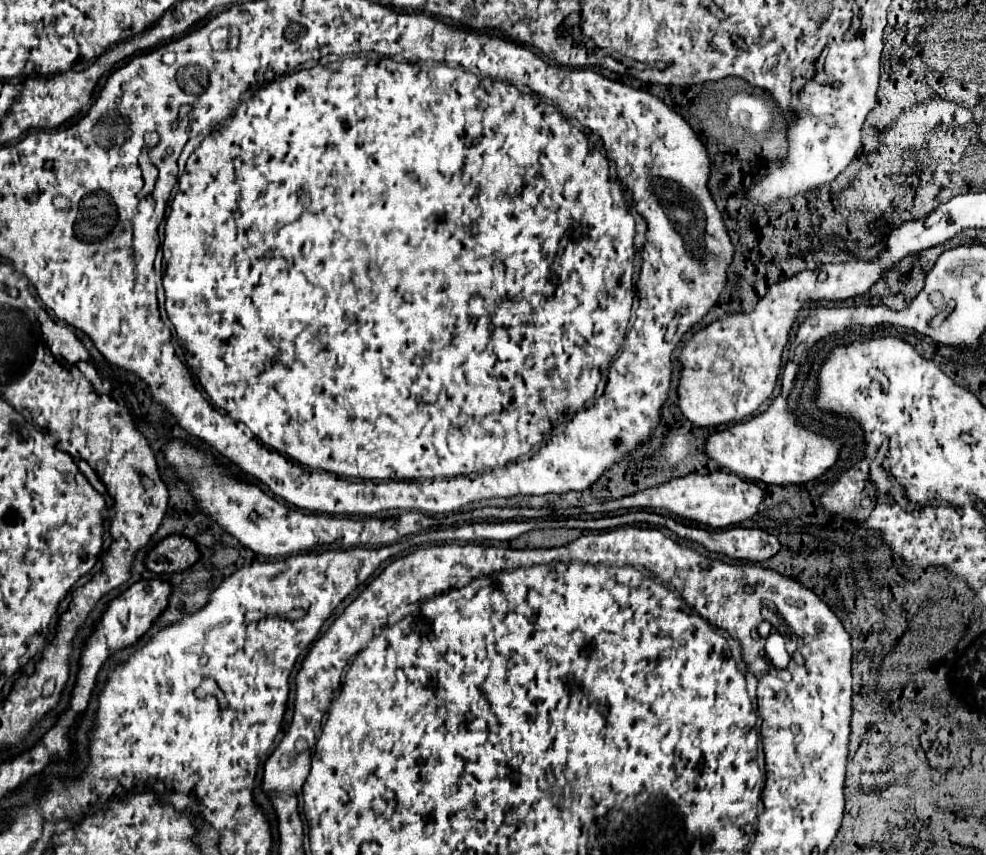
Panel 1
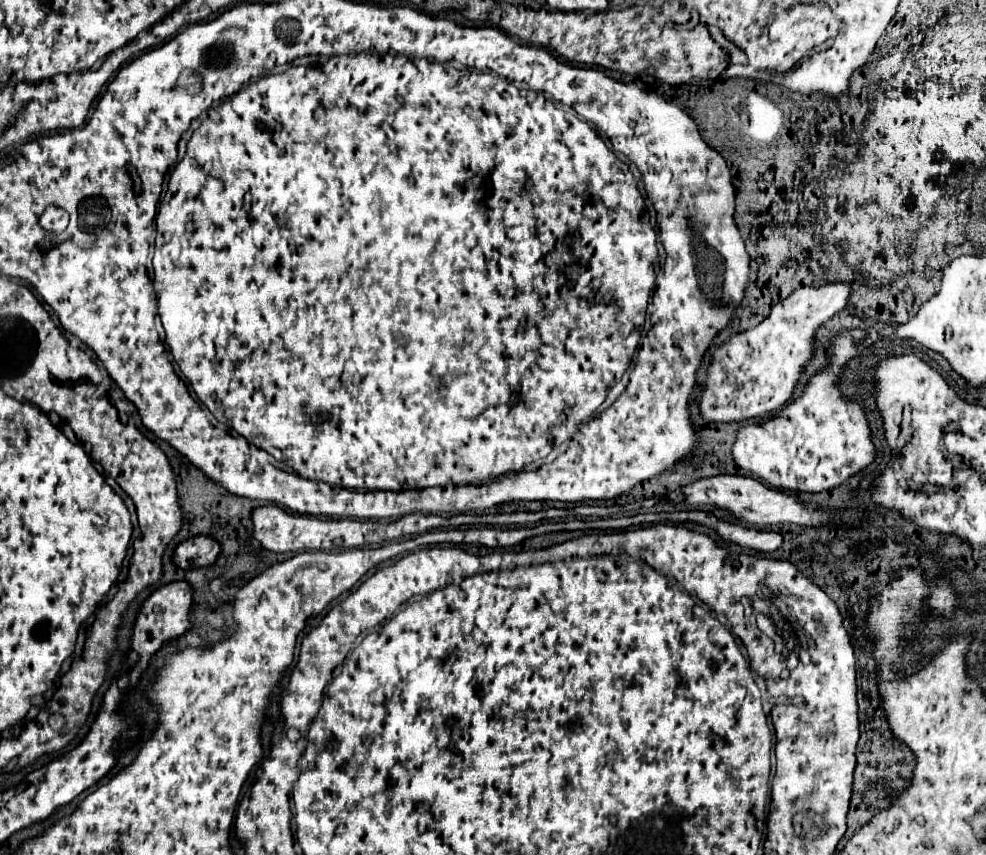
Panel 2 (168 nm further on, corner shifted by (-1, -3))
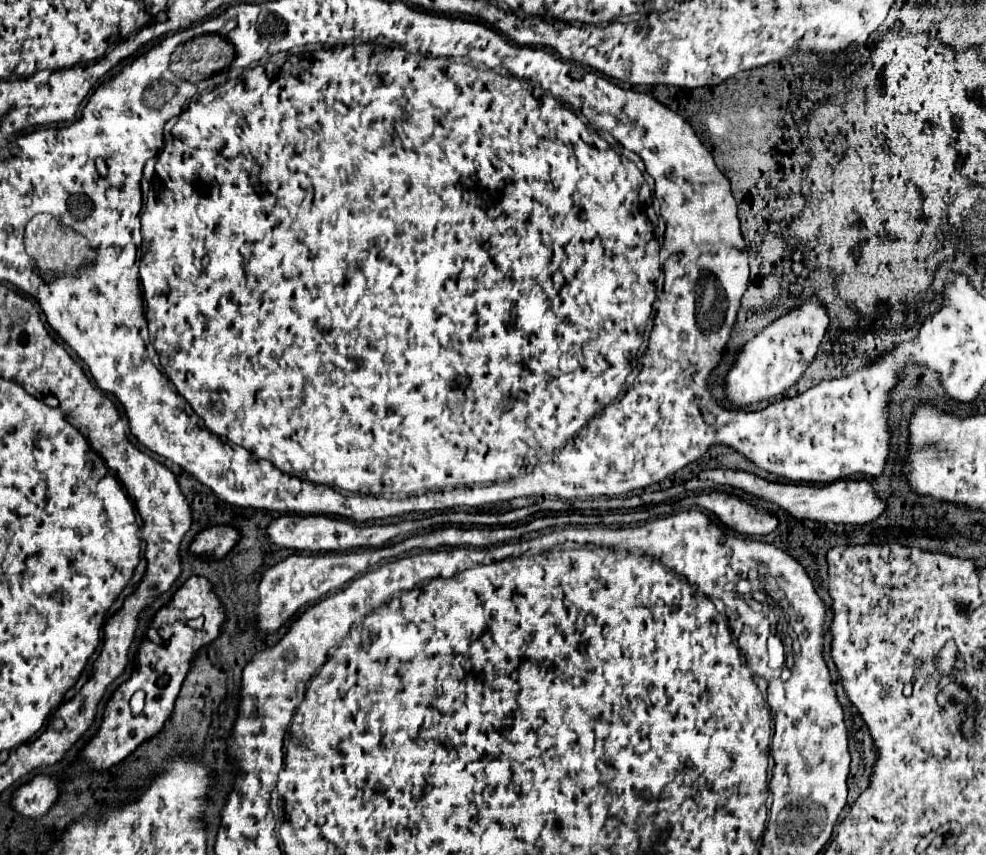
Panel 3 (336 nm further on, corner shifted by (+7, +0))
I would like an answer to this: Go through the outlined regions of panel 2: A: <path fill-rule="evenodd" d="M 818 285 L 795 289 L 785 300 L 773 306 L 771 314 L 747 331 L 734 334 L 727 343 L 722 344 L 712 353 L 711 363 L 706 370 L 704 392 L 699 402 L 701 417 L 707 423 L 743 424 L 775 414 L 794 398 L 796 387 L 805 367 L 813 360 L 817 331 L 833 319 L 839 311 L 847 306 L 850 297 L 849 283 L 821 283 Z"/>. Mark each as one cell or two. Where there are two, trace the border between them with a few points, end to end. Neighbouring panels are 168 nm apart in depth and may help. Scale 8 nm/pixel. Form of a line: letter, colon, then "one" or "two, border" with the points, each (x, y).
A: one

